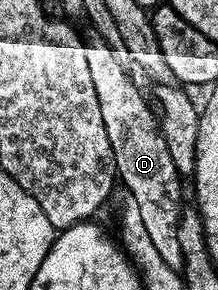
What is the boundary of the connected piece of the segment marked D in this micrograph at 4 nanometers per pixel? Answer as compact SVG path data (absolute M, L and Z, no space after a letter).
M93 41L86 46L86 66L94 80L94 93L98 93L98 109L102 109L102 121L106 124L106 137L110 137L110 149L114 149L114 165L119 182L136 202L138 221L149 232L155 248L164 262L181 270L182 251L179 248L178 221L182 210L180 203L181 175L170 158L170 149L160 133L157 116L152 116L146 100L135 87L133 76L123 71L104 42Z

